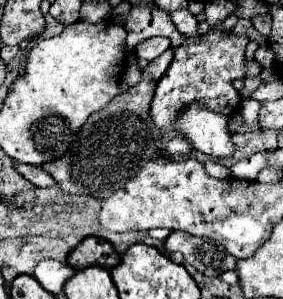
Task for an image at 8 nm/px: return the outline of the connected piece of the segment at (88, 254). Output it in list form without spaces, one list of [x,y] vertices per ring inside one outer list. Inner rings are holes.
[[[88,236],[84,238],[70,254],[68,254],[68,264],[74,270],[82,270],[88,266],[102,266],[102,268],[114,268],[120,262],[118,252],[114,250],[114,246],[104,240],[104,238],[96,238],[96,236]]]

